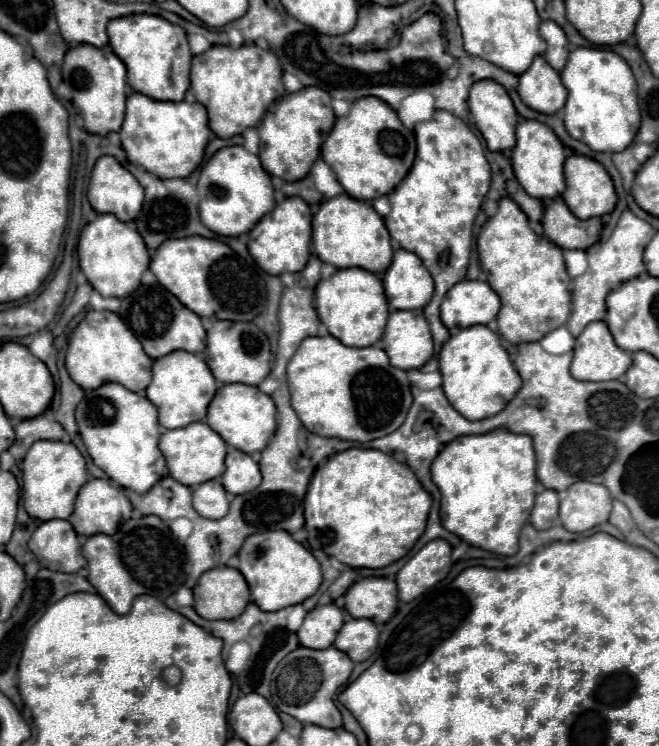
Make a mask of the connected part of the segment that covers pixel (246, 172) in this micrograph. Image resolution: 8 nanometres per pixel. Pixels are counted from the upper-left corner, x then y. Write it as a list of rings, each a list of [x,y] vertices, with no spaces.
[[[228,146],[218,150],[202,168],[200,180],[198,180],[198,196],[200,196],[200,216],[202,224],[210,228],[212,232],[220,236],[240,236],[244,232],[250,232],[254,224],[266,216],[274,208],[274,188],[270,182],[270,176],[266,176],[264,168],[260,166],[260,160],[256,154],[246,152],[242,146]]]

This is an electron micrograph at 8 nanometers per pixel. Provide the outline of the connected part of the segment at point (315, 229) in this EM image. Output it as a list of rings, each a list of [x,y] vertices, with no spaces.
[[[340,194],[324,200],[312,218],[312,246],[316,256],[336,268],[366,268],[368,272],[382,274],[392,260],[390,234],[386,232],[382,216],[368,204]]]

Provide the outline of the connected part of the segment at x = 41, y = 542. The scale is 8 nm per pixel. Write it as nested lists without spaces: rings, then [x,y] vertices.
[[[68,520],[42,522],[36,528],[36,532],[32,534],[28,548],[34,552],[34,556],[38,556],[40,564],[46,568],[60,570],[60,572],[78,572],[80,568],[88,569],[88,560],[86,560],[86,556],[82,556],[84,545],[80,547],[78,535]]]

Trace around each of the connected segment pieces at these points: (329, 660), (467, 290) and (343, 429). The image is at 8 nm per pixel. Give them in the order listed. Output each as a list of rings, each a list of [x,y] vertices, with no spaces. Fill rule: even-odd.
[[[298,646],[276,668],[276,676],[274,676],[276,700],[274,702],[280,712],[294,716],[302,724],[340,728],[342,716],[334,704],[334,696],[348,682],[352,668],[354,668],[352,660],[344,652],[338,652],[338,648],[334,646],[326,650],[310,650],[310,648]]]
[[[462,280],[450,288],[442,302],[440,316],[448,330],[488,324],[500,310],[498,294],[478,280]]]
[[[334,336],[306,338],[288,364],[292,408],[318,436],[370,442],[394,432],[412,404],[406,372],[394,368],[382,348],[350,348]]]

